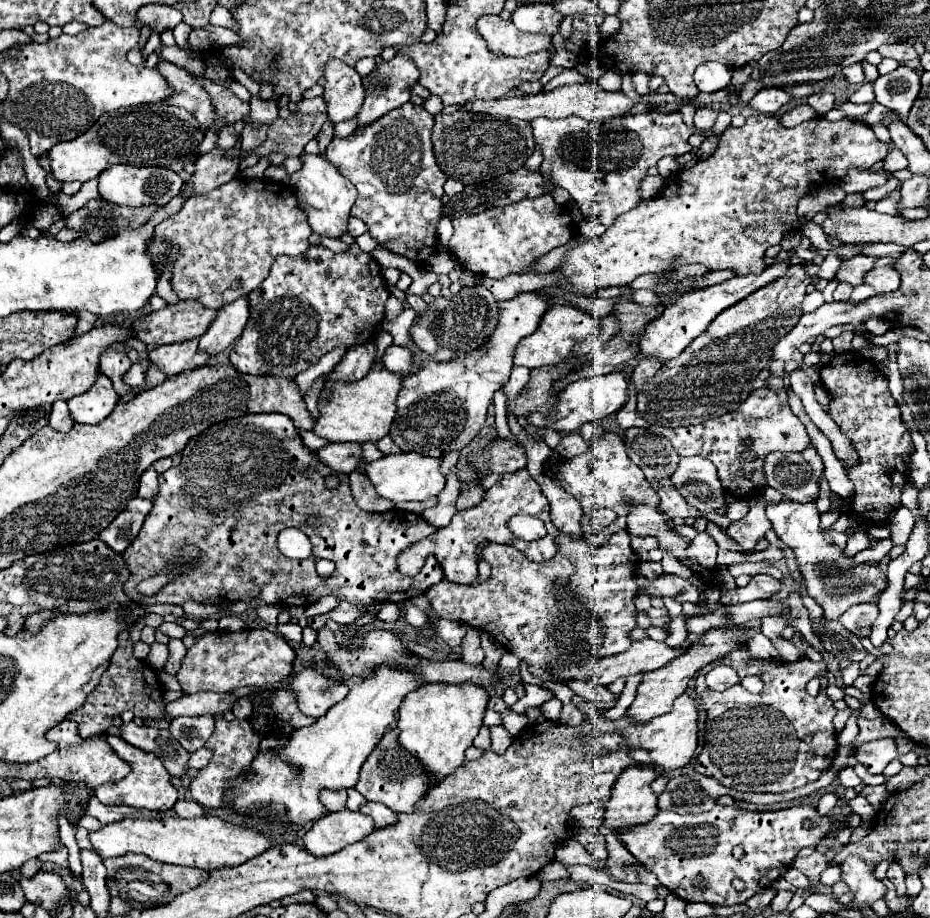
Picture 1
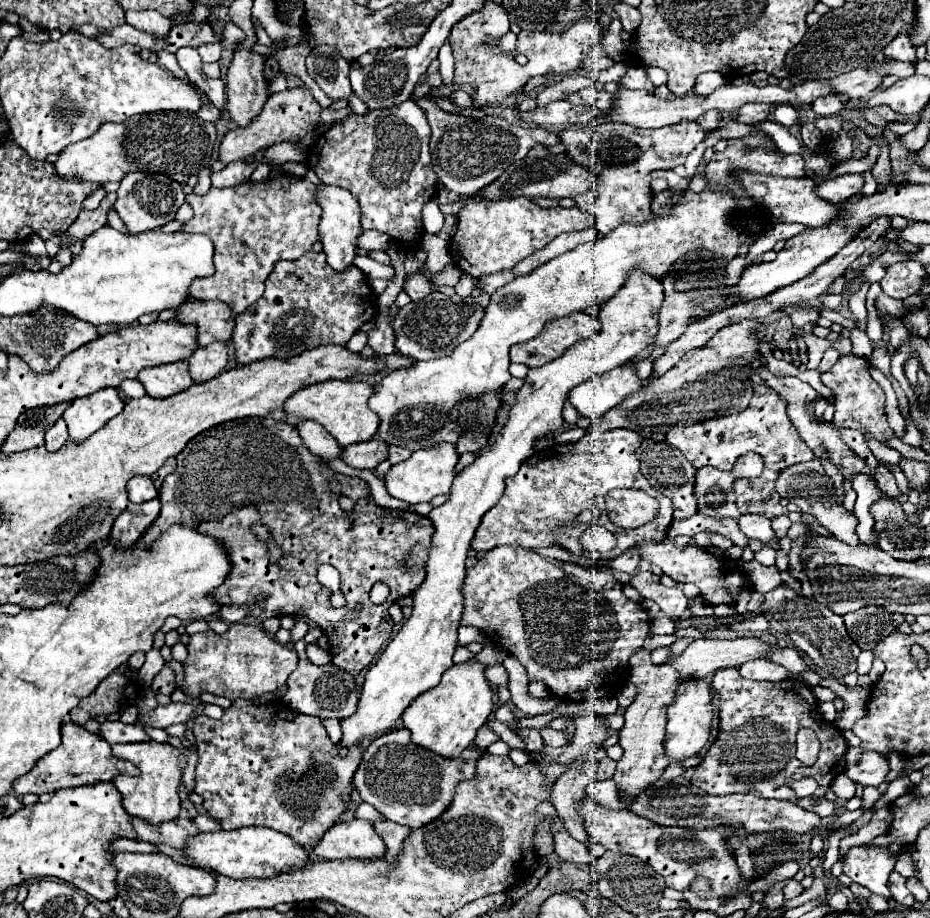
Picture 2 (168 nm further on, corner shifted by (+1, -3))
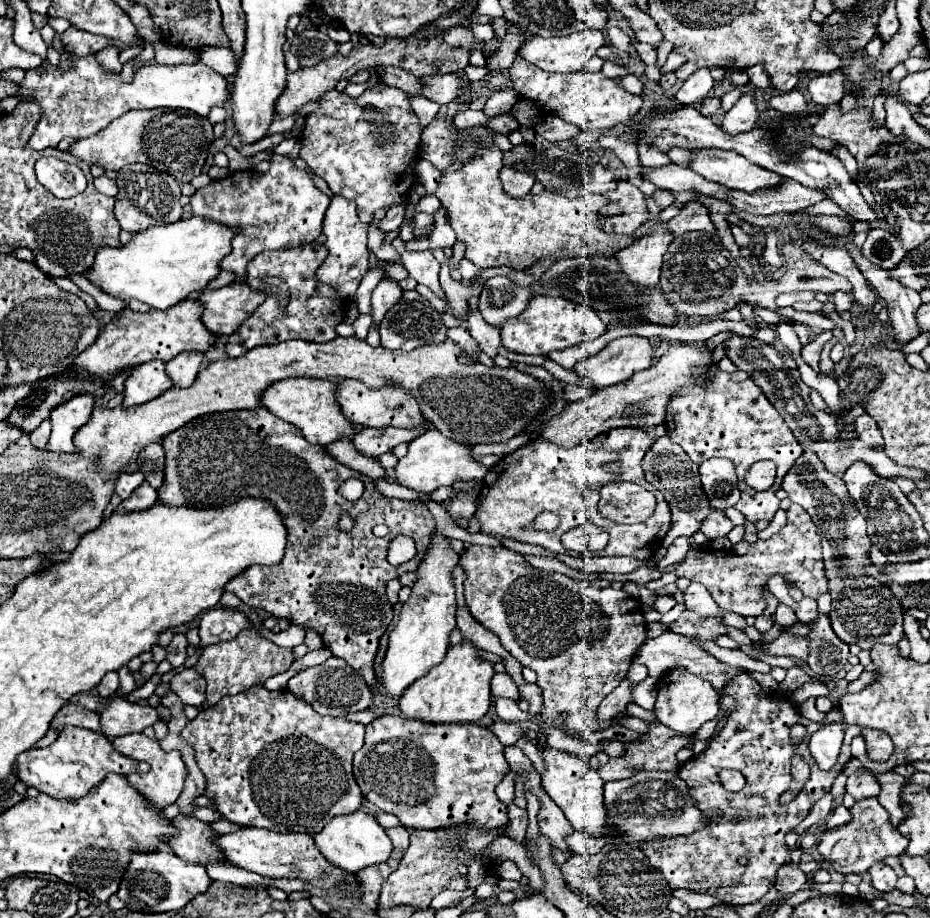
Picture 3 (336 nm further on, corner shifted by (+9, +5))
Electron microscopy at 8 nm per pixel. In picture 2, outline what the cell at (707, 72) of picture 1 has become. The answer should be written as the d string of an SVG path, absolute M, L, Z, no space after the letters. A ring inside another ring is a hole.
M704 72L696 78L696 94L702 94L702 96L708 96L712 94L716 88L724 86L726 84L726 78L720 74L720 72Z

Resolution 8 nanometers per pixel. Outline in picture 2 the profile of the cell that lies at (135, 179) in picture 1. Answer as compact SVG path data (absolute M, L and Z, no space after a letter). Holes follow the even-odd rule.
M146 172L126 174L124 180L120 182L120 188L116 194L118 194L118 198L114 202L114 210L118 212L118 216L122 218L122 222L126 224L130 234L138 234L138 232L146 232L146 230L164 226L166 222L174 220L174 214L178 212L178 208L184 202L184 192L178 182L174 182L166 176L146 174Z

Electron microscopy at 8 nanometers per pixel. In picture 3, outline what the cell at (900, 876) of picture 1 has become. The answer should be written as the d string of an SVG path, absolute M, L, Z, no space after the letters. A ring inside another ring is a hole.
M884 862L874 864L874 866L870 866L868 874L870 874L870 878L872 878L872 886L874 886L878 892L892 892L892 890L896 888L898 876L896 876L896 872L894 872L888 864L884 864Z

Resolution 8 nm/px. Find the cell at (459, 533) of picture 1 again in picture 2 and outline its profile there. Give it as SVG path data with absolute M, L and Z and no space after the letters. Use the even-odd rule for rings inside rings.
M618 428L599 435L586 434L574 444L552 444L542 452L532 454L520 466L516 476L506 478L504 496L494 508L490 508L482 516L470 548L476 552L484 552L502 544L510 544L510 546L516 544L528 550L536 550L556 542L574 554L590 556L580 546L580 538L588 528L588 524L576 524L570 528L560 526L574 520L586 508L596 512L594 524L606 526L616 536L616 548L610 552L608 558L620 556L624 550L636 546L642 538L662 540L666 536L666 528L672 522L672 502L656 488L652 488L648 480L640 474L640 462L634 454L640 442L642 438L638 432ZM614 488L636 488L636 490L648 492L660 504L658 516L650 524L642 528L634 528L634 532L624 528L614 528L614 524L610 524L610 518L606 516L606 506L604 506L604 496Z

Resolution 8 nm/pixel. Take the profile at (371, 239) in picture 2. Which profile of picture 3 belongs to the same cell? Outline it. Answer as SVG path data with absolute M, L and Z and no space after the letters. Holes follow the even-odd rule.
M396 204L394 208L388 210L386 218L384 218L378 226L380 226L384 232L392 232L392 230L396 230L396 228L402 224L404 216L406 216L406 204Z

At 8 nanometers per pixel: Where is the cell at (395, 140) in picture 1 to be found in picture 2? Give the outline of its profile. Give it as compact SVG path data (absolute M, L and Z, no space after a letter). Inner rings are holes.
M406 100L394 108L366 112L364 116L348 116L340 124L332 124L308 150L308 166L316 172L316 176L324 184L340 186L350 190L356 200L360 202L360 224L364 230L372 228L378 232L388 234L400 248L408 254L418 250L422 244L424 228L422 228L422 208L430 202L436 194L436 174L432 170L432 162L428 156L428 140L430 140L430 126L426 122L426 114L422 108Z

